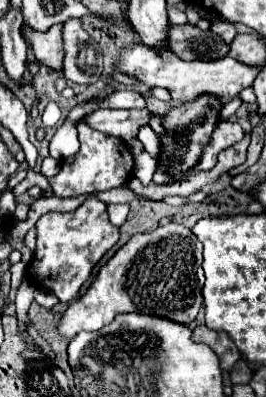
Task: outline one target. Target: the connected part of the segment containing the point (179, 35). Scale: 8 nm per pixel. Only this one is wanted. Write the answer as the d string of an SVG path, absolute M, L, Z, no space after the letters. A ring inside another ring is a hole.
M170 25L168 49L186 61L212 61L228 53L228 45L212 31L200 31L196 25Z

